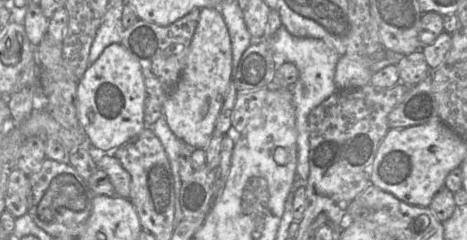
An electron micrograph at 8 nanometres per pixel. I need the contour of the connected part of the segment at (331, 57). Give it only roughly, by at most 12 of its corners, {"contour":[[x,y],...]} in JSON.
{"contour":[[283,25],[265,37],[276,66],[299,71],[289,86],[296,116],[297,177],[310,173],[308,116],[338,91],[340,55]]}

